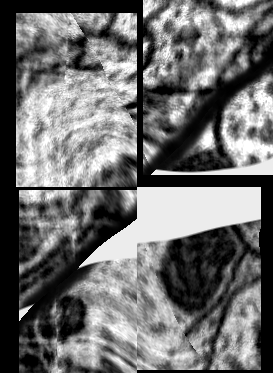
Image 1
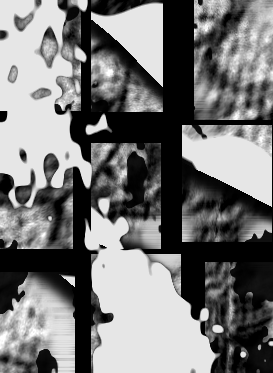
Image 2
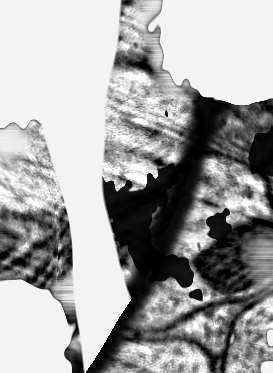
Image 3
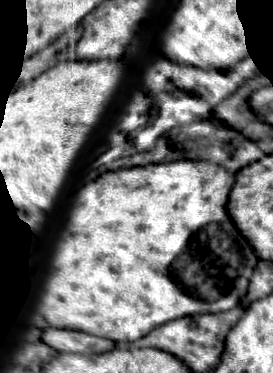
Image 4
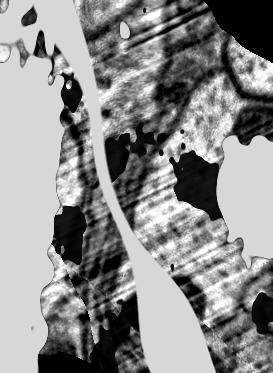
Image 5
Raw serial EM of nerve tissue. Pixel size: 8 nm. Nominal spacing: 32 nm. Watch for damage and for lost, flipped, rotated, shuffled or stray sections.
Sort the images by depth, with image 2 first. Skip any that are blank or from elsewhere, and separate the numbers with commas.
2, 3, 4, 5, 1

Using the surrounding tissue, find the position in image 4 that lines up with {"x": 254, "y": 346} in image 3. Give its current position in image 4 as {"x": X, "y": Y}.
{"x": 254, "y": 361}

